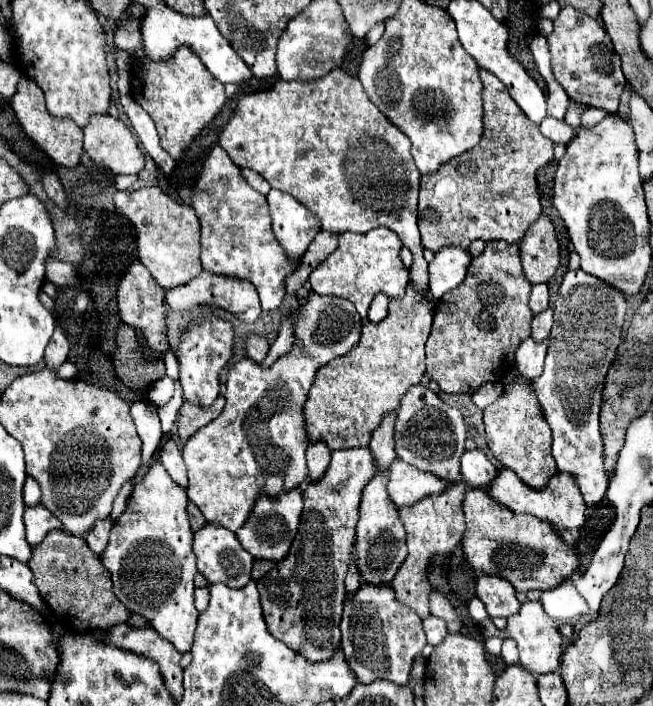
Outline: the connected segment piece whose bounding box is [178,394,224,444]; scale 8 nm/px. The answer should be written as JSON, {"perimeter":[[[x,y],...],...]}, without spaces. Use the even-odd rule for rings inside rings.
{"perimeter":[[[222,394],[208,408],[184,402],[180,406],[180,416],[178,416],[178,436],[180,436],[180,442],[184,444],[196,430],[200,430],[206,424],[210,424],[222,412],[222,408],[224,408],[224,396]]]}

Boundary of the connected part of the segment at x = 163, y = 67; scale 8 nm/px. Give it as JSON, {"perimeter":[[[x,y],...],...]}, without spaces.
{"perimeter":[[[124,20],[116,26],[114,32],[116,46],[126,50],[132,58],[134,76],[132,76],[132,96],[134,100],[152,116],[160,136],[160,146],[174,158],[180,160],[182,152],[190,142],[202,132],[202,128],[214,120],[220,108],[226,102],[224,84],[212,78],[212,74],[202,66],[202,60],[188,48],[180,48],[166,62],[144,62],[142,38],[140,38],[140,20]]]}

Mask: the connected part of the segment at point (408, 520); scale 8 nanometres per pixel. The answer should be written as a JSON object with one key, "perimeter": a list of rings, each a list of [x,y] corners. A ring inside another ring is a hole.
{"perimeter":[[[458,480],[454,484],[454,488],[446,490],[446,494],[438,494],[438,498],[422,498],[414,506],[398,508],[400,520],[404,522],[404,528],[408,534],[408,556],[402,562],[398,574],[392,582],[396,600],[406,604],[408,608],[412,608],[422,620],[428,618],[430,612],[434,616],[444,618],[448,624],[448,632],[458,632],[462,626],[462,620],[458,618],[456,610],[452,608],[452,604],[448,602],[448,598],[444,594],[432,592],[432,586],[428,582],[428,566],[436,554],[449,556],[456,548],[456,544],[462,540],[462,534],[466,530],[464,512],[462,512],[464,494],[466,494],[466,484],[462,480]],[[428,598],[430,598],[430,606],[428,606]]]}

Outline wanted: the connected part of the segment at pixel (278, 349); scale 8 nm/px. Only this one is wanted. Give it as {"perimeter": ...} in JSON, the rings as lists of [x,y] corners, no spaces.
{"perimeter":[[[286,314],[282,318],[282,324],[280,324],[280,332],[278,332],[278,338],[274,342],[274,346],[270,348],[268,356],[262,360],[264,366],[270,366],[274,362],[274,358],[286,354],[290,350],[290,346],[294,344],[294,330],[292,330],[292,316]]]}

